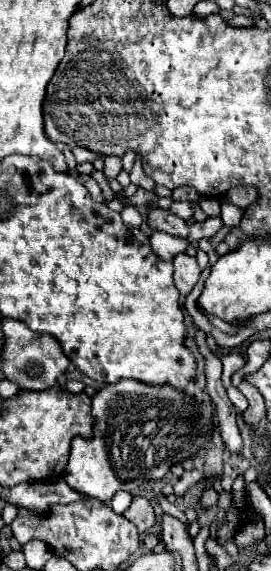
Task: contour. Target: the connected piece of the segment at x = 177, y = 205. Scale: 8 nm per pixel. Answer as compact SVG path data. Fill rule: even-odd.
M174 201L170 211L174 211L182 219L190 219L194 215L194 205L190 201Z

